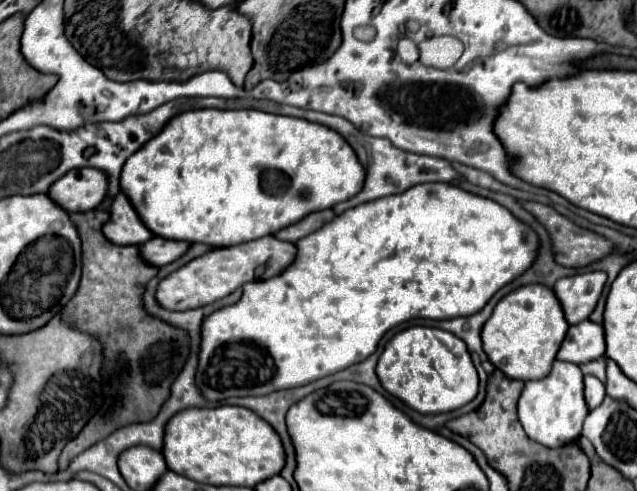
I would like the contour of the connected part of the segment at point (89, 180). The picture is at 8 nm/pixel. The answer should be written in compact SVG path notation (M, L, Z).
M72 169L50 189L50 197L68 213L96 209L106 195L108 175L100 169Z

